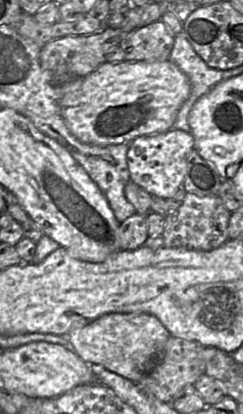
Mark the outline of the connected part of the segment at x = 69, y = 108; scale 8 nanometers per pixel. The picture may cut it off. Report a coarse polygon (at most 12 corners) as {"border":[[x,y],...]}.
{"border":[[170,60],[104,62],[61,97],[81,142],[172,129],[190,91]]}

